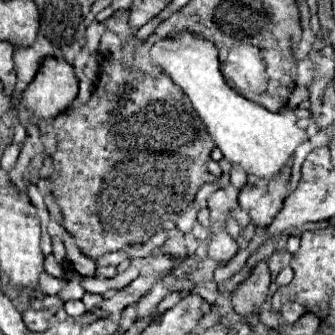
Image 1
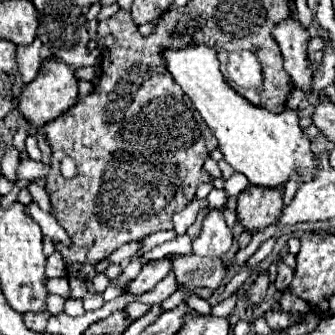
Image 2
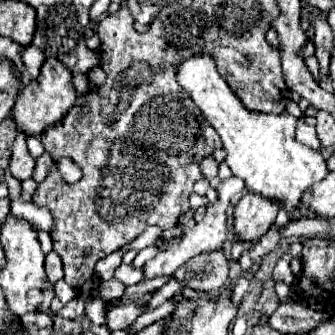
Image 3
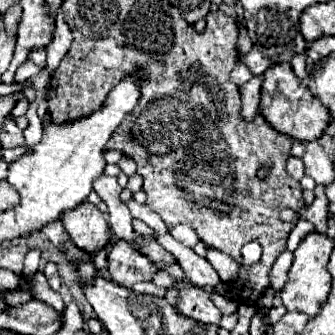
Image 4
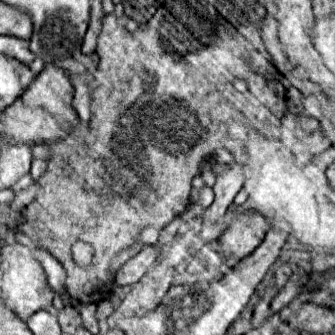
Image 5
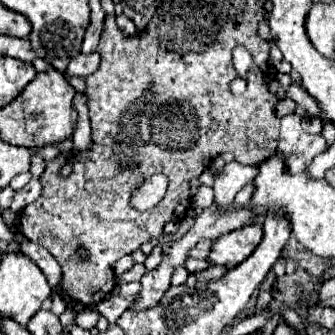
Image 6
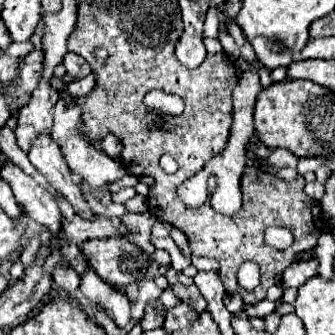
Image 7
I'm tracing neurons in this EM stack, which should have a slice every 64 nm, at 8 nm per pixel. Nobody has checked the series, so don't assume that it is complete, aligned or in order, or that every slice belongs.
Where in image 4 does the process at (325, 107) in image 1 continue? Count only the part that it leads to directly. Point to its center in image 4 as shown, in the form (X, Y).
(9, 136)

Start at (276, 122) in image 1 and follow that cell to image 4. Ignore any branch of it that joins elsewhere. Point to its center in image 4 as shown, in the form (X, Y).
(58, 175)

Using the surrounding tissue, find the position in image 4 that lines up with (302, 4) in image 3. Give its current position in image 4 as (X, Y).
(32, 4)

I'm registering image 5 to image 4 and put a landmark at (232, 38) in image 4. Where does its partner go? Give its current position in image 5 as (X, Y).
(102, 38)

